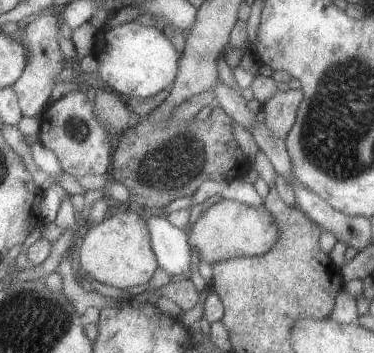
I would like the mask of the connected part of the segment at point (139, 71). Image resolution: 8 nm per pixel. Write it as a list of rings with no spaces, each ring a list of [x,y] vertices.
[[[136,20],[105,29],[106,46],[99,55],[98,80],[107,82],[110,89],[132,98],[153,97],[171,88],[180,71],[182,53],[157,26],[145,26]]]

